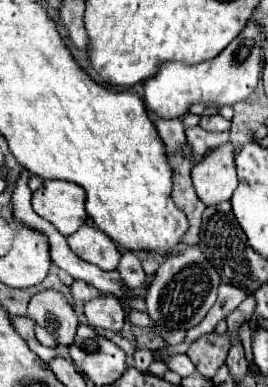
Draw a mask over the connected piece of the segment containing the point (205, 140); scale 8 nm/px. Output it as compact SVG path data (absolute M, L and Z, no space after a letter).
M191 127L191 129L185 129L185 135L187 135L187 141L191 145L191 149L195 151L195 155L203 155L207 153L211 147L219 147L223 143L229 141L229 133L209 133L201 127Z

